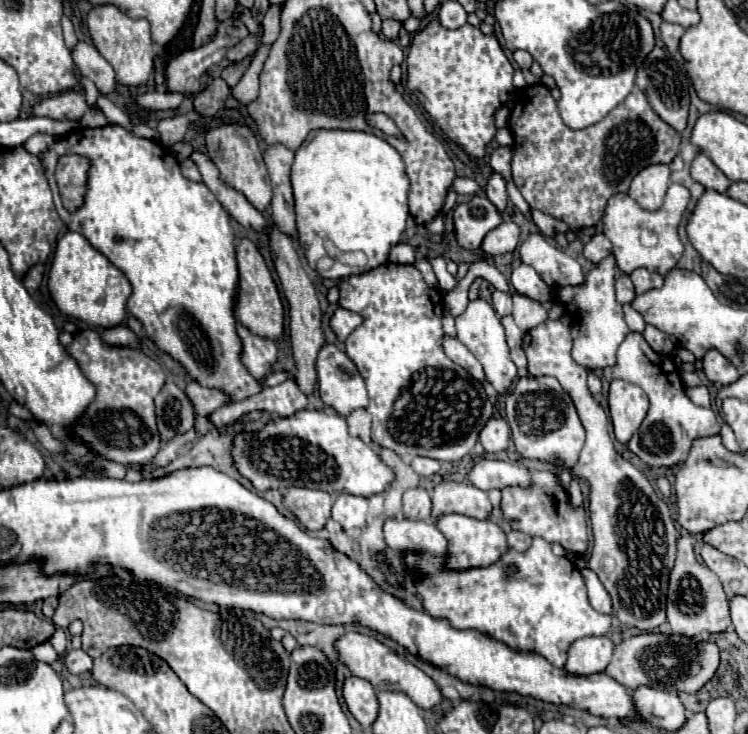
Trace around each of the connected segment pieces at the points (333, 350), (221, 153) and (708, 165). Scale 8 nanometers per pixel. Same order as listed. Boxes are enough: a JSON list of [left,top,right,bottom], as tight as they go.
[[316,344,368,416],[206,120,272,212],[690,154,732,192]]

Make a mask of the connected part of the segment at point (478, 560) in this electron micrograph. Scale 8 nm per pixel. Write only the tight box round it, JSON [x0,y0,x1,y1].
[436,514,508,570]

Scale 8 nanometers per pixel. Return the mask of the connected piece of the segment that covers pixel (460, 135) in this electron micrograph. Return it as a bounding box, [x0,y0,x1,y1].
[406,20,514,158]

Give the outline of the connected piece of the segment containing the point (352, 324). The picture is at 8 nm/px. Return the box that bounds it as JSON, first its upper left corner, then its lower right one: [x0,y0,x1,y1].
[330,308,364,342]

